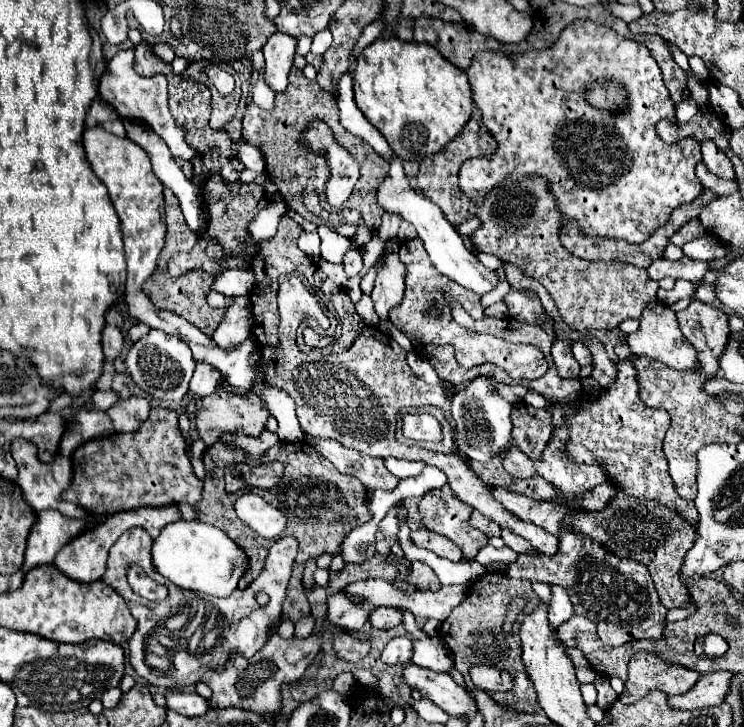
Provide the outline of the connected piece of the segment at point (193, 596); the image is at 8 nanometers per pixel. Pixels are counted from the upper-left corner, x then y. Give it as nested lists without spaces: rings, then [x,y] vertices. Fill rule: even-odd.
[[[141,527],[129,529],[119,537],[119,541],[111,547],[107,569],[101,577],[111,589],[115,589],[129,605],[131,615],[137,619],[137,631],[129,639],[129,661],[139,677],[155,687],[165,687],[171,691],[185,689],[195,685],[207,669],[223,669],[225,661],[231,655],[245,655],[253,657],[263,643],[267,643],[269,629],[279,623],[281,619],[281,603],[285,599],[285,589],[291,579],[291,569],[297,555],[297,539],[291,535],[281,537],[271,549],[265,559],[265,567],[261,575],[245,589],[237,589],[229,597],[211,597],[197,591],[185,591],[175,587],[171,581],[165,581],[169,593],[181,593],[181,603],[185,607],[185,615],[171,607],[171,601],[147,601],[133,593],[127,583],[127,569],[131,563],[143,567],[143,571],[159,579],[161,575],[155,571],[151,563],[151,537]],[[263,591],[269,595],[269,603],[259,607],[255,595]]]

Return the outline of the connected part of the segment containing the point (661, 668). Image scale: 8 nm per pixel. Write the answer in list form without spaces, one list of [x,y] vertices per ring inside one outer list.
[[[637,651],[637,655],[629,661],[629,679],[625,681],[625,691],[619,699],[623,703],[637,703],[651,689],[679,695],[689,691],[699,677],[701,675],[695,669],[667,663],[651,651]]]

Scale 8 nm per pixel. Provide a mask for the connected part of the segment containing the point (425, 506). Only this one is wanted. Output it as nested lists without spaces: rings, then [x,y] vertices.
[[[449,485],[427,493],[419,503],[419,511],[425,527],[449,537],[463,551],[465,559],[473,559],[487,545],[487,537],[469,523],[471,507],[457,499]]]

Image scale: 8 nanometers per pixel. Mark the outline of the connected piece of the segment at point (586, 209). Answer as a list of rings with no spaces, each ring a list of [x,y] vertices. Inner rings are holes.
[[[577,19],[575,23],[571,23],[569,27],[563,29],[563,33],[559,35],[559,39],[549,49],[541,49],[541,51],[527,51],[527,53],[515,53],[515,55],[505,55],[501,51],[499,53],[497,51],[479,51],[479,53],[475,53],[475,59],[471,61],[471,67],[467,69],[467,75],[469,75],[469,83],[471,83],[471,89],[473,89],[473,101],[475,101],[475,105],[481,111],[481,117],[483,117],[483,125],[489,129],[489,133],[497,141],[497,151],[493,155],[483,155],[483,157],[467,159],[463,163],[463,169],[459,169],[459,187],[463,189],[465,195],[469,195],[469,199],[473,203],[483,203],[487,191],[503,185],[507,179],[509,181],[519,181],[521,177],[539,175],[539,177],[545,177],[547,183],[549,183],[549,191],[553,193],[557,211],[561,213],[561,221],[573,219],[573,221],[579,223],[579,227],[581,227],[583,233],[593,235],[593,237],[625,239],[627,243],[643,243],[643,241],[647,241],[651,237],[651,233],[655,229],[659,229],[661,225],[667,223],[667,219],[669,219],[669,215],[671,215],[673,209],[677,209],[679,205],[695,201],[699,197],[699,193],[703,191],[703,185],[701,185],[701,181],[695,175],[695,165],[701,161],[699,141],[687,137],[687,139],[681,139],[679,143],[667,145],[657,135],[655,125],[661,119],[675,119],[675,103],[671,103],[669,91],[663,85],[659,65],[655,63],[655,59],[651,57],[651,53],[649,53],[649,49],[645,45],[629,41],[629,39],[617,35],[613,29],[609,29],[603,23],[595,23],[591,19]],[[605,81],[619,83],[627,91],[627,103],[625,103],[623,111],[603,111],[603,109],[593,107],[585,99],[587,87],[591,87],[593,83],[605,83]]]

